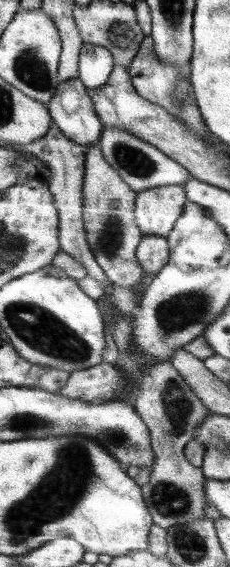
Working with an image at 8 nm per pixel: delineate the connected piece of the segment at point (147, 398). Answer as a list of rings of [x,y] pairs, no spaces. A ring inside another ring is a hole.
[[[168,360],[150,363],[142,369],[143,384],[136,396],[135,411],[147,424],[155,459],[148,482],[141,487],[142,496],[150,511],[153,524],[169,530],[205,516],[205,476],[201,467],[190,464],[184,456],[186,443],[192,441],[199,424],[208,416],[209,410],[192,392]]]

